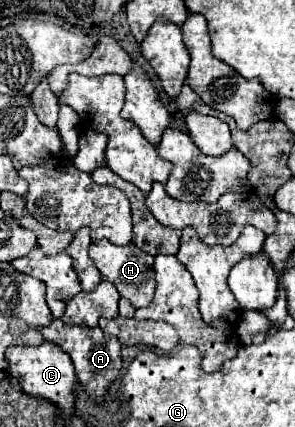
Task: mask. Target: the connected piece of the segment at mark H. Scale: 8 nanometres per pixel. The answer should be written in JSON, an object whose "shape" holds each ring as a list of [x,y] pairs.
{"shape":[[[101,239],[97,243],[91,243],[89,247],[89,257],[93,259],[95,267],[99,269],[101,277],[109,283],[113,283],[117,287],[117,291],[121,293],[123,299],[127,299],[135,309],[139,307],[147,307],[153,299],[155,293],[155,269],[153,269],[153,255],[141,251],[139,247],[135,247],[133,243],[117,247],[113,243],[109,243],[107,239]]]}

